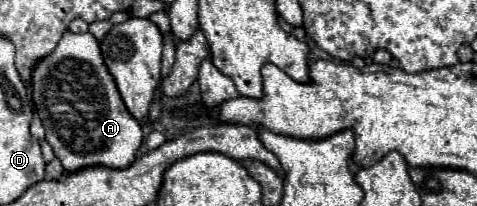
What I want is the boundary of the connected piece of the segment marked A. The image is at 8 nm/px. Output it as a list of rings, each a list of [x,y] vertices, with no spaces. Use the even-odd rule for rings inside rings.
[[[67,29],[57,49],[33,67],[31,89],[37,115],[45,127],[45,141],[53,147],[65,171],[79,171],[91,165],[125,169],[133,163],[143,143],[143,131],[139,121],[127,111],[91,33],[71,33]],[[67,73],[77,79],[67,79]]]

